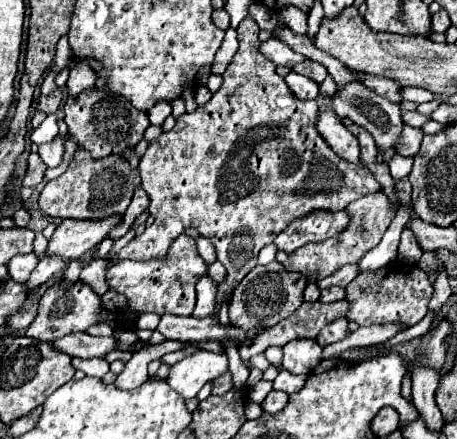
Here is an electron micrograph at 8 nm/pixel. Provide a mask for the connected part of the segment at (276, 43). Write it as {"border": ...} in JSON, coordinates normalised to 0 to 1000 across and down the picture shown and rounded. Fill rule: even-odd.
{"border":[[[589,87],[584,96],[571,96],[571,109],[575,128],[584,128],[593,141],[611,146],[611,150],[632,150],[641,155],[646,146],[659,146],[667,137],[667,128],[641,118],[624,96],[606,91],[606,87]]]}

